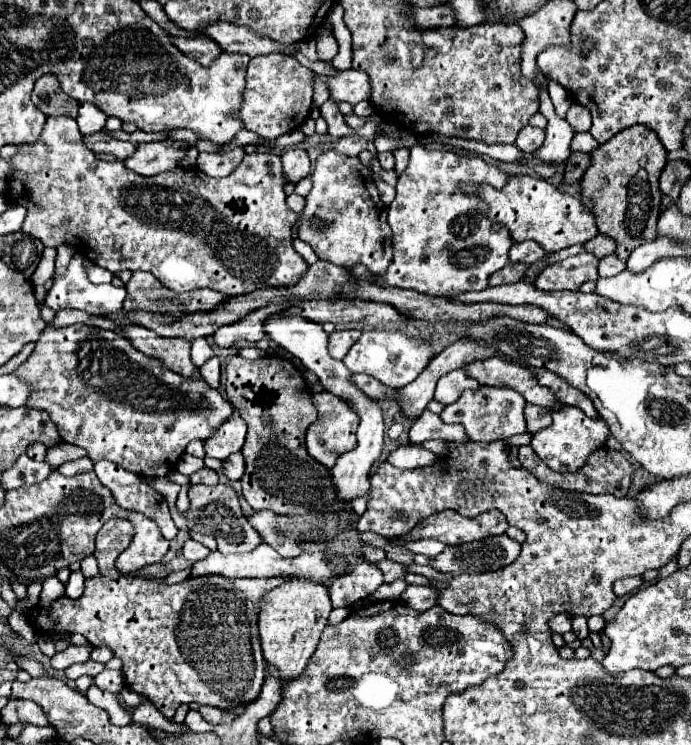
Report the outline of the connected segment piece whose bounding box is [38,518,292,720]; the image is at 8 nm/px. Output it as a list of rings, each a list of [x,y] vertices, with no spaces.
[[[114,518],[108,520],[96,536],[96,560],[100,566],[100,576],[88,578],[84,594],[78,600],[68,596],[58,598],[42,614],[42,636],[52,636],[58,632],[82,634],[92,646],[108,646],[114,656],[124,664],[126,686],[140,696],[148,698],[168,720],[174,718],[180,704],[196,702],[220,710],[238,708],[238,704],[250,704],[258,698],[258,692],[266,678],[266,668],[260,650],[258,636],[258,610],[260,596],[274,586],[280,586],[292,576],[276,578],[224,578],[224,576],[198,576],[188,578],[180,584],[166,586],[158,580],[134,578],[118,572],[114,560],[130,544],[134,528],[128,520]]]

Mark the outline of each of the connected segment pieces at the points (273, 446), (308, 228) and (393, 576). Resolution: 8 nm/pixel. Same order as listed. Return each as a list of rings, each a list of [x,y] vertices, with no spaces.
[[[232,356],[232,360],[230,360],[228,366],[226,366],[226,396],[228,396],[230,404],[240,412],[242,420],[248,424],[248,436],[246,436],[246,442],[244,442],[244,446],[242,446],[242,454],[244,454],[244,460],[246,460],[246,472],[244,472],[244,476],[240,478],[242,496],[246,498],[246,502],[248,502],[254,510],[264,510],[264,508],[266,508],[266,510],[272,510],[272,512],[276,512],[276,514],[280,514],[280,516],[290,518],[290,520],[296,522],[298,526],[306,528],[306,532],[300,534],[298,542],[320,542],[320,532],[324,534],[326,540],[332,540],[332,538],[336,538],[340,532],[344,532],[344,530],[350,526],[350,512],[344,508],[346,502],[340,500],[340,496],[338,496],[338,492],[336,492],[336,488],[334,488],[334,484],[332,484],[332,472],[330,472],[330,468],[318,464],[318,462],[306,452],[304,436],[306,436],[308,426],[316,420],[318,410],[316,410],[314,404],[312,404],[312,390],[310,390],[310,386],[306,384],[306,380],[302,378],[300,370],[298,370],[296,366],[292,366],[286,358],[280,358],[280,356],[262,356],[262,358],[258,358],[258,360],[246,360],[246,358],[242,358],[242,356]]]
[[[328,150],[316,160],[310,178],[312,190],[304,198],[306,206],[300,212],[298,238],[308,242],[320,260],[346,268],[362,264],[374,276],[384,276],[394,258],[392,230],[386,222],[388,212],[378,196],[370,170],[358,158]]]
[[[382,560],[382,562],[378,564],[378,568],[380,568],[382,574],[384,574],[384,582],[392,582],[392,580],[398,580],[398,578],[406,576],[404,566],[400,566],[400,564],[392,562],[392,560]]]

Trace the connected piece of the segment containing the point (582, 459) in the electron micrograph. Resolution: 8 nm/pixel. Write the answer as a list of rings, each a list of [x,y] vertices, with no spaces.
[[[564,406],[562,410],[552,412],[552,418],[554,422],[548,428],[532,436],[530,446],[542,458],[542,462],[548,464],[552,470],[576,472],[578,468],[586,464],[586,456],[590,452],[594,452],[598,446],[604,446],[606,436],[608,436],[606,422],[602,418],[596,418],[596,420],[588,418],[580,408],[574,408],[574,406]]]

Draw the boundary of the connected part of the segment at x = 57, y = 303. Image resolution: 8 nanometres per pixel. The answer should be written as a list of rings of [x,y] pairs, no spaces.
[[[74,254],[74,258],[68,264],[66,274],[54,274],[54,284],[46,296],[46,306],[52,310],[62,310],[62,308],[78,308],[90,314],[100,314],[108,316],[114,314],[122,308],[122,302],[126,298],[126,288],[124,286],[114,286],[114,284],[92,284],[86,276],[86,258],[80,254]]]

